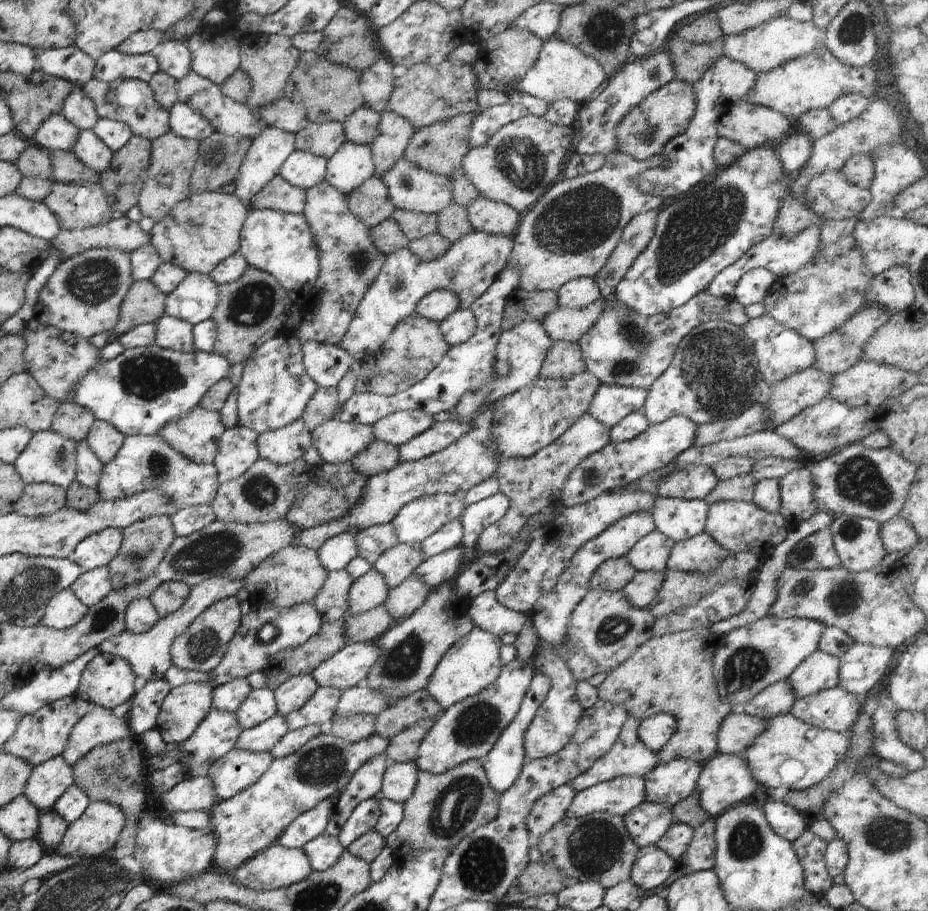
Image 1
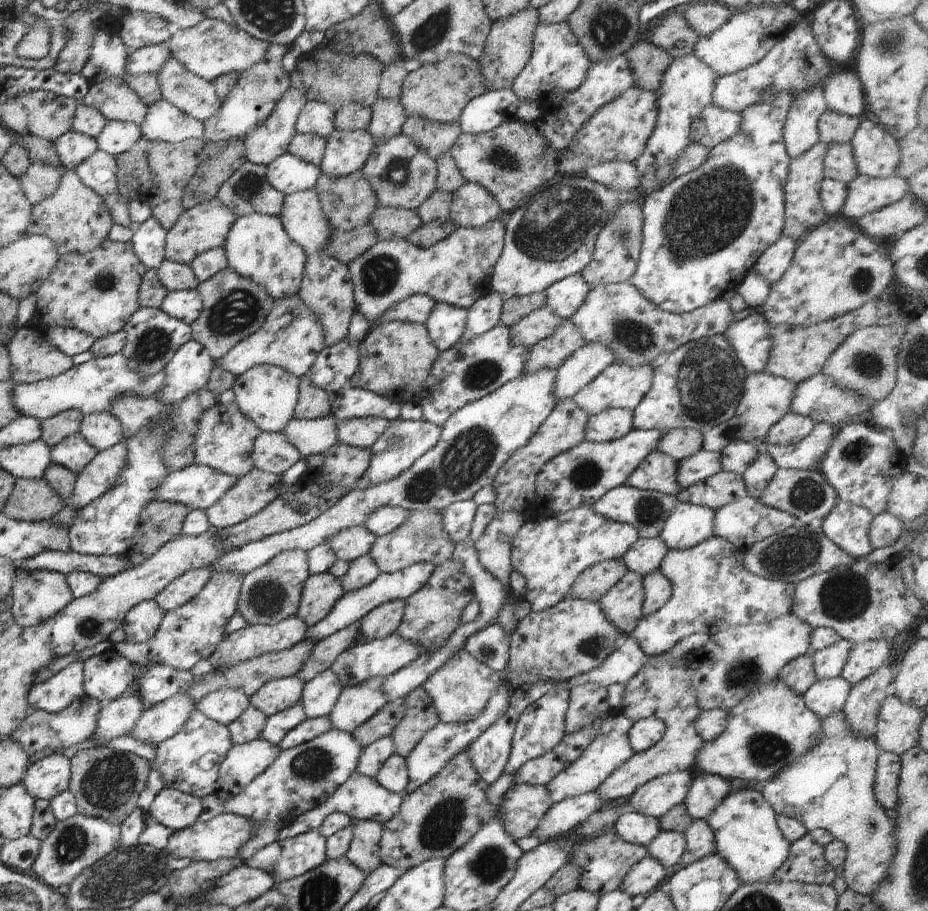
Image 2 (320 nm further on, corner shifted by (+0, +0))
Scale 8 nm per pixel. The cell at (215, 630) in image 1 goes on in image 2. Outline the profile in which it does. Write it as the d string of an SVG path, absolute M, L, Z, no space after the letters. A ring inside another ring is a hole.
M212 571L210 580L192 600L178 608L165 611L156 634L143 643L113 643L120 656L143 669L165 664L176 670L190 671L200 659L207 659L226 636L226 623L237 614L243 576L234 571Z

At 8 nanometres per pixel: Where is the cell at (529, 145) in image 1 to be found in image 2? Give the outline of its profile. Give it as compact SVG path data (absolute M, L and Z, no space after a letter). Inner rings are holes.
M510 118L487 133L461 133L450 147L456 166L467 181L483 186L498 201L504 216L520 208L532 194L557 177L555 148L545 139L538 124Z

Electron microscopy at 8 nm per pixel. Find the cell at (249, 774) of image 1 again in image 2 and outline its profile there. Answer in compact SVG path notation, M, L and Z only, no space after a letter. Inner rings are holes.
M262 738L233 745L220 764L213 793L221 800L239 795L273 760L281 748Z

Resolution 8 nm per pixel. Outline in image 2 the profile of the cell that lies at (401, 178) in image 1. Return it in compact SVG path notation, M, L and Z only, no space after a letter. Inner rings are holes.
M404 134L375 144L361 171L371 184L380 207L417 209L437 189L436 161Z

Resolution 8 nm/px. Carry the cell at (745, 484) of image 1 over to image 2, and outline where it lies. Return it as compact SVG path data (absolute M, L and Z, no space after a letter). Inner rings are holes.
M722 470L682 489L675 497L680 502L702 505L715 511L746 495L748 491L743 476Z

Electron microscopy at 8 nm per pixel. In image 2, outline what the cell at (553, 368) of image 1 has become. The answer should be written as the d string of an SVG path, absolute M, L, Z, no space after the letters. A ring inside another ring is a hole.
M562 319L550 336L531 346L529 357L524 361L524 372L533 373L542 369L556 369L585 345L578 327L571 319Z

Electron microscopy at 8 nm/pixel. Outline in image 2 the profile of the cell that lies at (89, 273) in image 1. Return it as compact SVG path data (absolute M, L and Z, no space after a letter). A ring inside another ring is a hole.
M107 238L98 248L86 254L62 255L36 294L36 314L45 325L78 329L95 339L120 332L132 314L141 307L138 293L146 271L147 268L136 256L131 241L121 243Z

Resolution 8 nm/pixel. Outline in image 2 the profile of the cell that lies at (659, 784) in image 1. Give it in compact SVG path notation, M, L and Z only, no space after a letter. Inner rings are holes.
M684 769L673 773L668 773L654 780L648 781L633 792L628 798L628 811L636 811L640 814L659 819L664 816L673 806L683 802L688 789L692 784L695 772L692 769Z

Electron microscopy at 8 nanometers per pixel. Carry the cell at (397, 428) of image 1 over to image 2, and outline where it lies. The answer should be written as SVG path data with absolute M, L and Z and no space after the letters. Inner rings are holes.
M378 417L333 418L336 425L337 442L353 447L369 449L391 423Z

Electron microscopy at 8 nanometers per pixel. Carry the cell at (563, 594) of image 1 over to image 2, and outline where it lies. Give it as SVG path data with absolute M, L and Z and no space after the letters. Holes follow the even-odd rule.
M580 505L568 512L524 522L511 542L511 565L514 571L520 572L526 579L524 598L530 603L531 610L540 612L568 596L569 588L583 570L605 560L622 559L639 537L638 531L631 524L604 518L593 506Z

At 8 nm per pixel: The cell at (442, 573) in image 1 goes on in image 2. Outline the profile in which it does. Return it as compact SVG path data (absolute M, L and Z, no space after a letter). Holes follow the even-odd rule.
M416 563L401 571L380 573L377 579L373 580L368 586L345 592L320 622L307 628L305 640L313 641L315 644L319 640L332 636L335 632L348 628L351 624L362 620L373 608L381 604L395 600L404 601L415 592L418 592L428 582L429 576L434 572L434 569L435 566L432 563Z

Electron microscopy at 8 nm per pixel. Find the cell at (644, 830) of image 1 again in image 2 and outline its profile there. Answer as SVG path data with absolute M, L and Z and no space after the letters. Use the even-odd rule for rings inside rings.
M628 810L620 815L612 830L627 843L645 847L661 831L659 819Z

